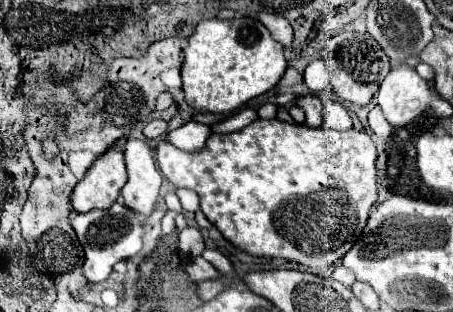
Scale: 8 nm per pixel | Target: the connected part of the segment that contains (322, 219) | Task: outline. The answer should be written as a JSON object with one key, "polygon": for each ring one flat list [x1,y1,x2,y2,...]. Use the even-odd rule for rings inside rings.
{"polygon":[[258,119,252,125,244,127,242,131,236,133,228,133,228,135,218,135,212,133,210,139,206,141,204,149,188,153,182,151,178,147,174,147,168,139,162,139,156,143,156,161,158,167,162,171,162,175,174,185,174,187,184,187,190,191,196,191,200,197,200,211,206,215,206,219,224,235,224,239,228,239,230,243,234,243,238,249,256,255,256,257,284,257,288,261,296,261,308,267,328,267,332,263,336,263,336,257,344,257,348,253,348,249,354,245,354,241,360,237,370,207,376,203,376,161,377,151,372,137,368,131,358,131,358,129,348,129,348,131,334,131,334,129,326,129,326,127,318,127,318,129,310,129,306,125,298,125,298,123,284,123,280,119]]}

